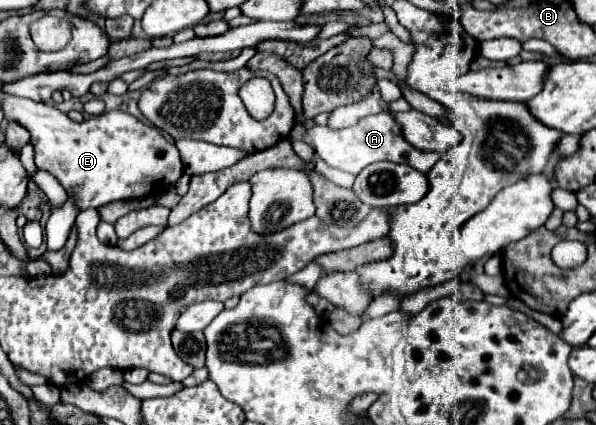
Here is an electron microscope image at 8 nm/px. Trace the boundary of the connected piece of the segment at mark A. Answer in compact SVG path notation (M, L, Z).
M390 110L378 112L374 116L366 116L356 126L344 128L342 132L330 132L330 128L326 128L326 126L312 126L310 130L304 130L302 124L296 124L294 130L290 132L290 136L292 136L292 140L304 140L306 144L314 146L316 154L328 166L350 172L354 176L360 174L368 164L382 162L382 160L404 162L404 164L410 164L412 168L426 174L436 164L436 160L440 158L440 154L436 154L436 152L422 152L422 150L416 150L410 142L406 142L406 138L402 136L402 128L394 120Z

